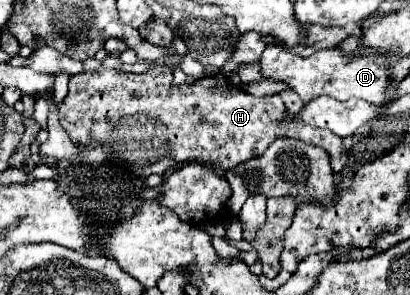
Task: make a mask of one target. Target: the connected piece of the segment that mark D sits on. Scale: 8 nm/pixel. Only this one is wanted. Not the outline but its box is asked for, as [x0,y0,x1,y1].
[260,46,392,102]

